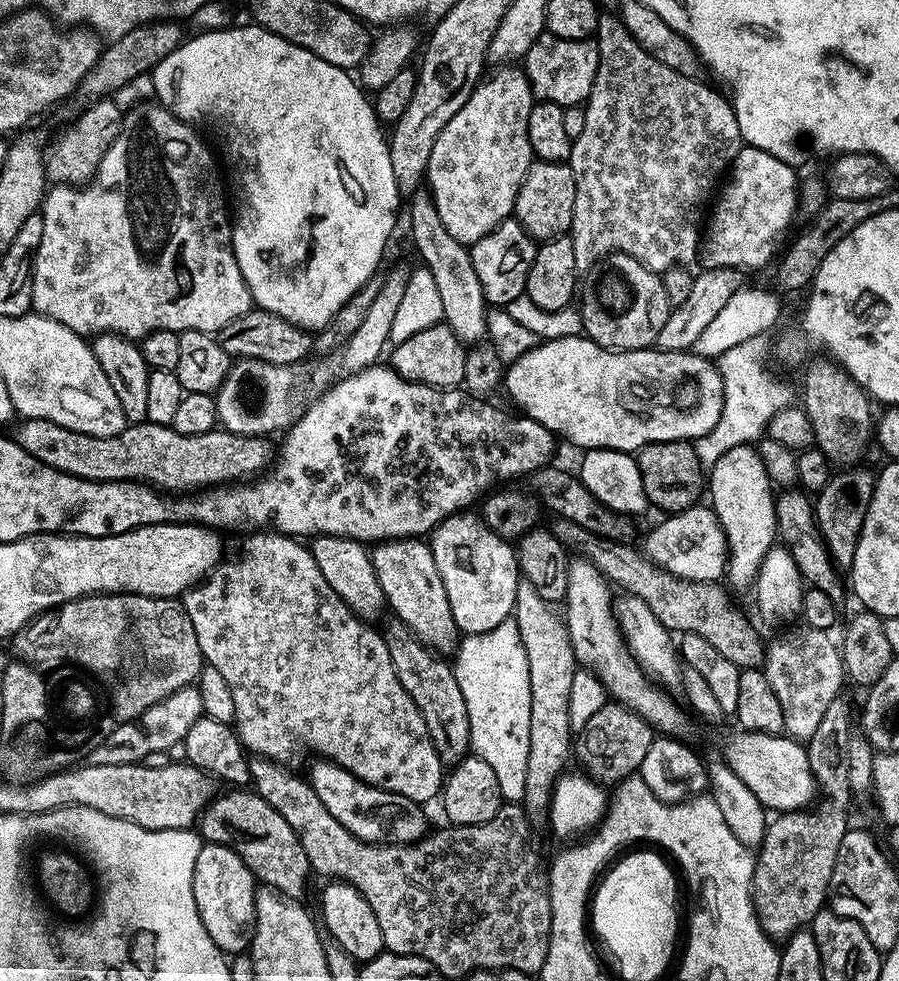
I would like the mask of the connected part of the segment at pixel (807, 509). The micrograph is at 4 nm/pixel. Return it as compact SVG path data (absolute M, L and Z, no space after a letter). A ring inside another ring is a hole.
M784 490L775 497L776 502L776 535L779 543L788 549L798 566L801 577L811 587L822 590L831 600L840 602L846 596L846 584L840 581L841 573L832 562L832 555L816 525L816 509L809 493L803 490Z

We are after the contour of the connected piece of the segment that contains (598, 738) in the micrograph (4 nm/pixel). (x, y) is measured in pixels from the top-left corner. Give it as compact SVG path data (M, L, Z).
M606 702L598 714L594 714L574 740L574 760L581 764L583 775L601 786L619 785L620 781L635 776L642 766L642 758L650 750L654 729L637 712L625 708L619 702Z

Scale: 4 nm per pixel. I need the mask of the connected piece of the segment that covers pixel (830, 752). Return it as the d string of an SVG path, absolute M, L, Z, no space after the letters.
M839 698L830 703L822 722L818 723L812 737L806 742L810 773L816 780L816 787L821 799L815 805L816 811L801 810L799 812L781 812L767 825L764 840L761 841L758 851L755 853L756 865L754 866L754 878L752 879L752 901L758 922L762 930L772 940L783 942L795 932L809 927L814 917L825 907L830 876L833 873L834 861L838 854L839 846L842 846L842 838L850 831L848 824L848 804L852 800L850 790L850 773L846 767L846 742L848 736L854 731L854 712L852 708Z

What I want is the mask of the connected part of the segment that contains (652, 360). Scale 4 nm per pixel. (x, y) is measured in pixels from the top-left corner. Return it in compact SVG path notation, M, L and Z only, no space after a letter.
M583 334L537 343L536 347L529 350L522 357L517 358L507 367L502 388L503 391L508 391L509 398L520 407L517 409L522 410L523 415L534 418L534 422L542 422L542 426L546 426L546 430L550 430L553 436L561 441L569 440L570 443L577 444L580 450L609 448L615 452L636 454L639 453L640 449L645 448L647 444L674 442L675 440L693 442L714 430L723 408L723 380L720 377L717 365L709 357L697 356L695 351L692 350L662 352L652 346L630 350L629 352L617 352L614 348L604 348L601 344L595 344Z

